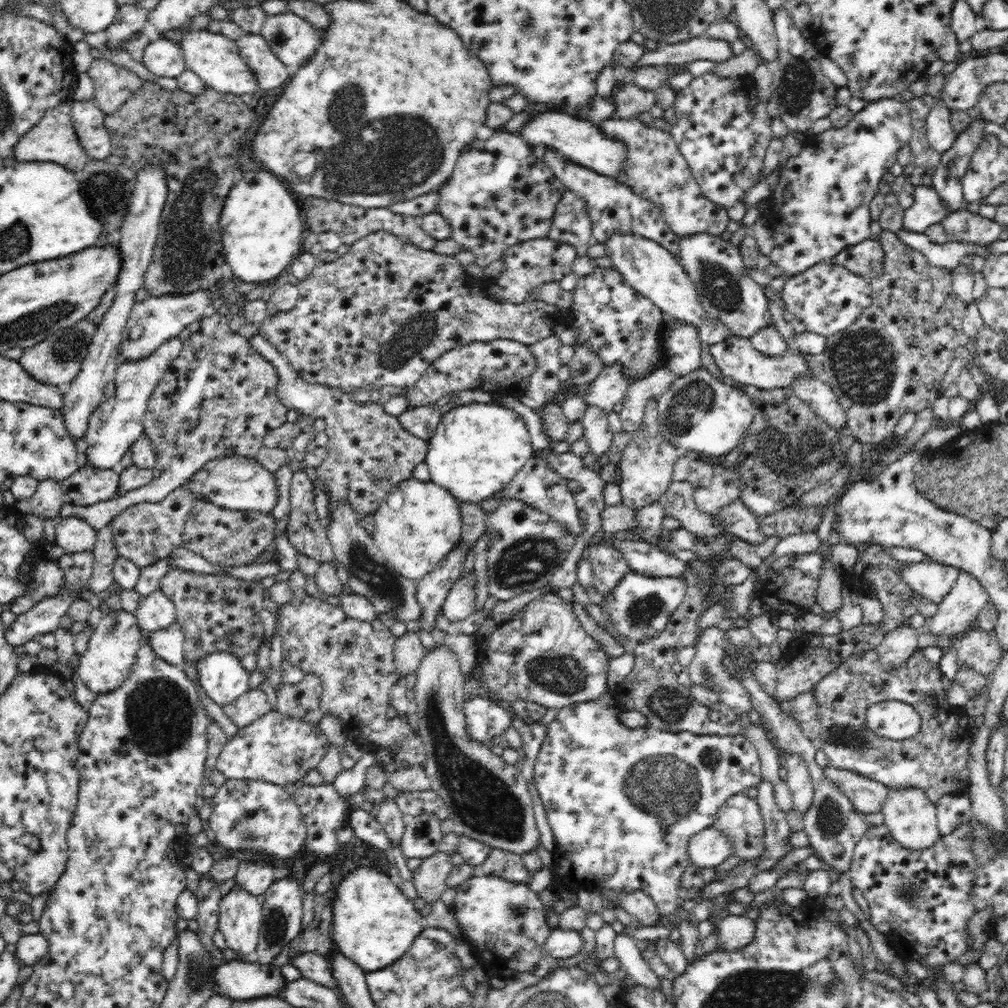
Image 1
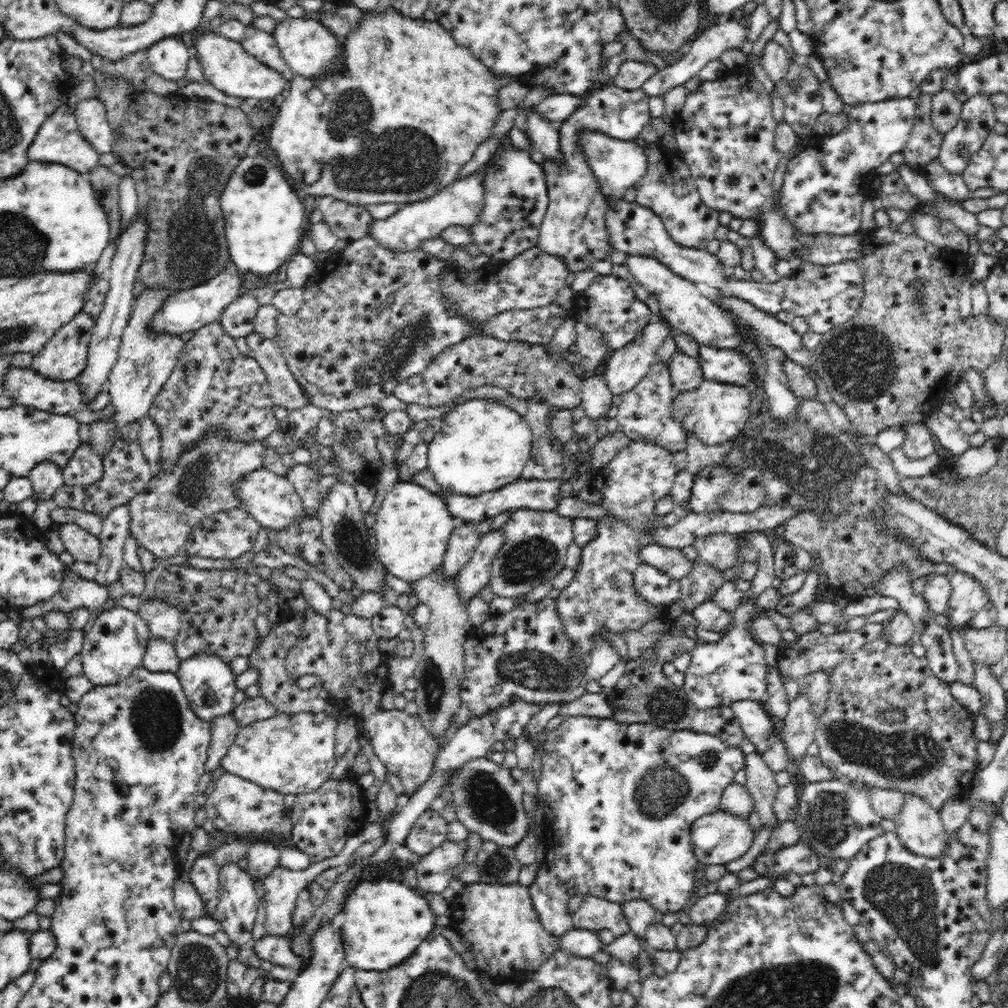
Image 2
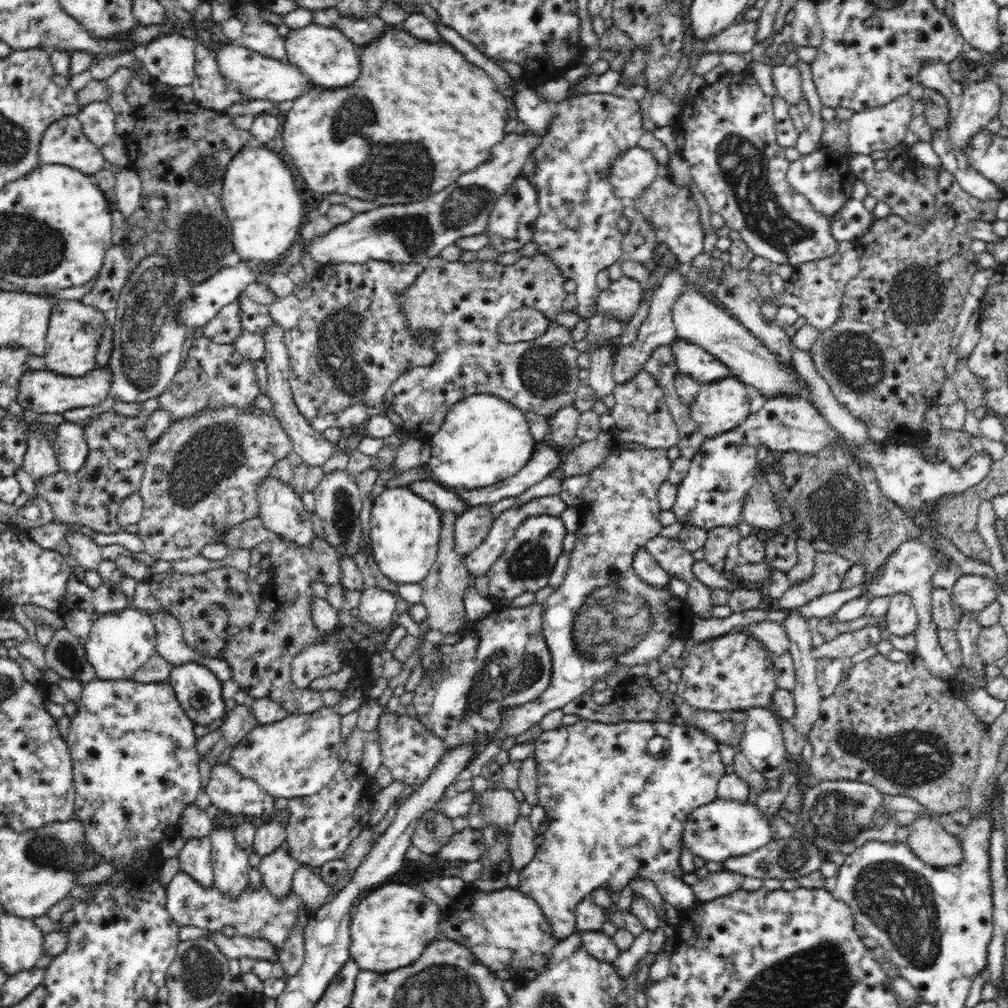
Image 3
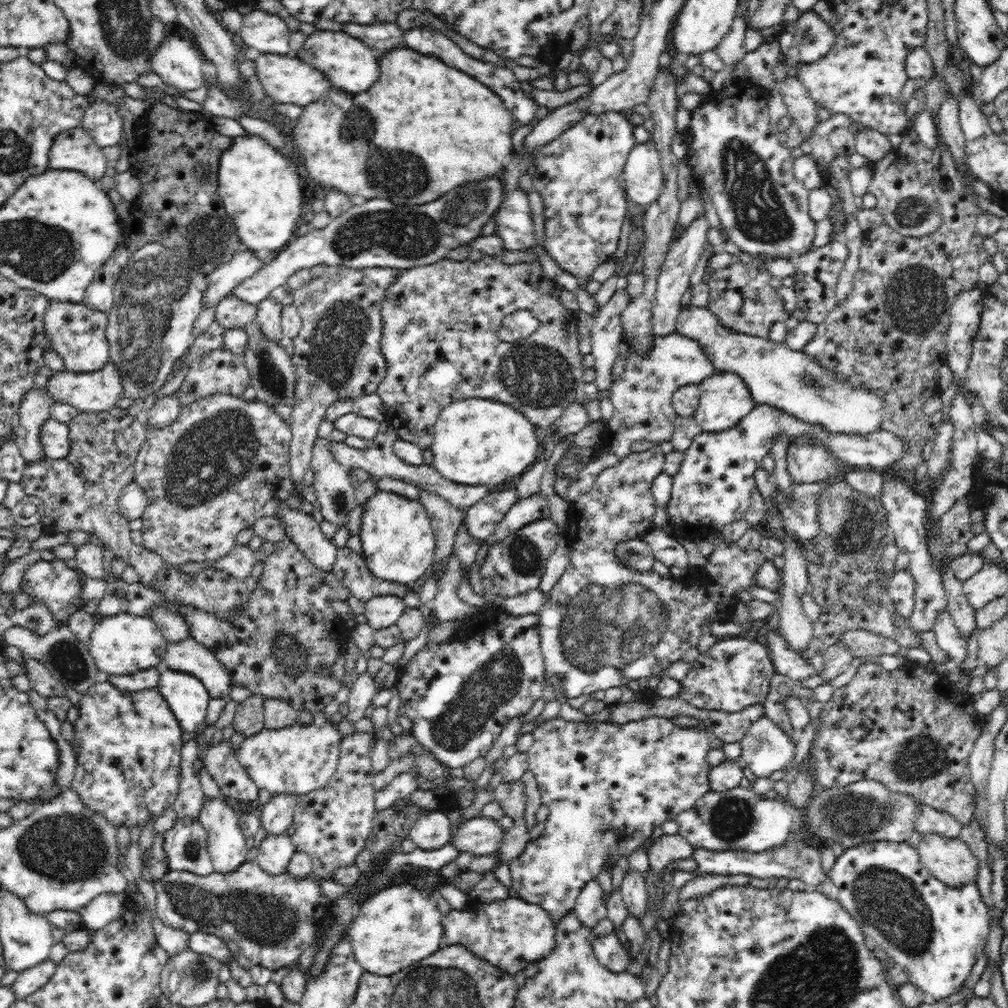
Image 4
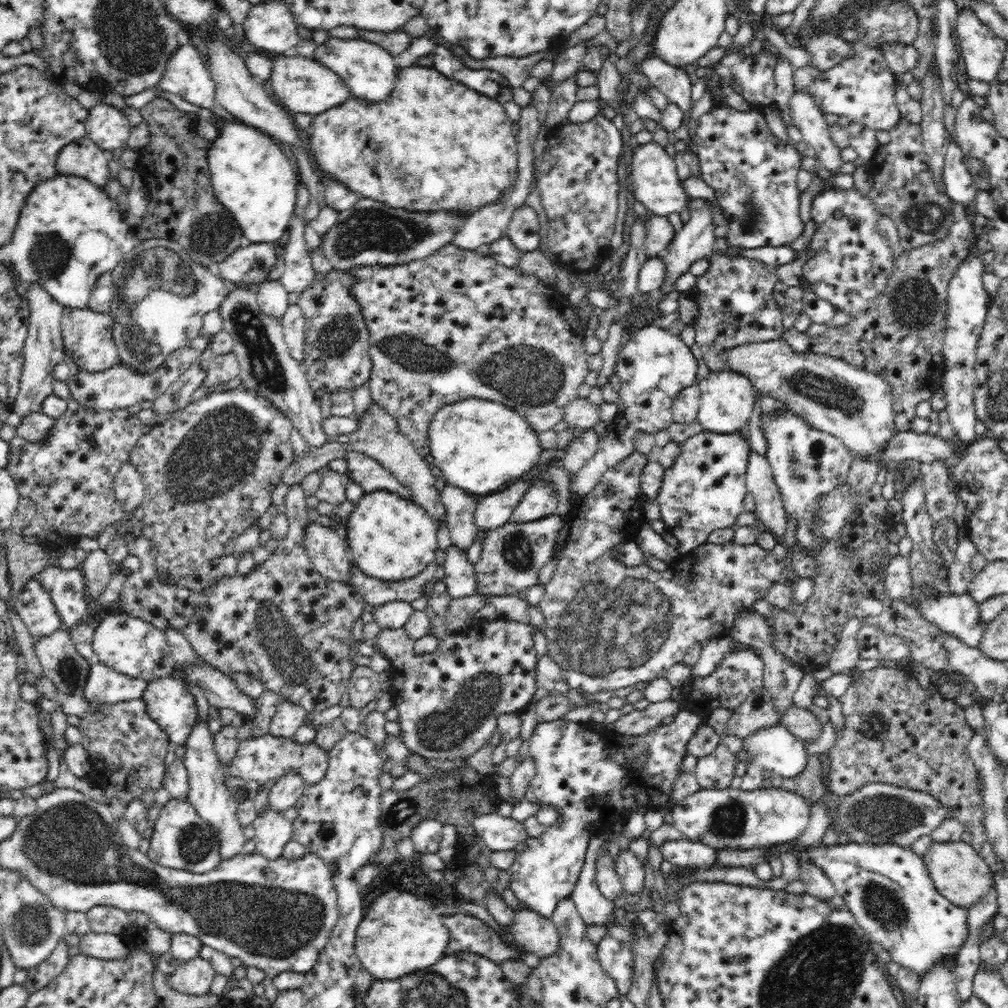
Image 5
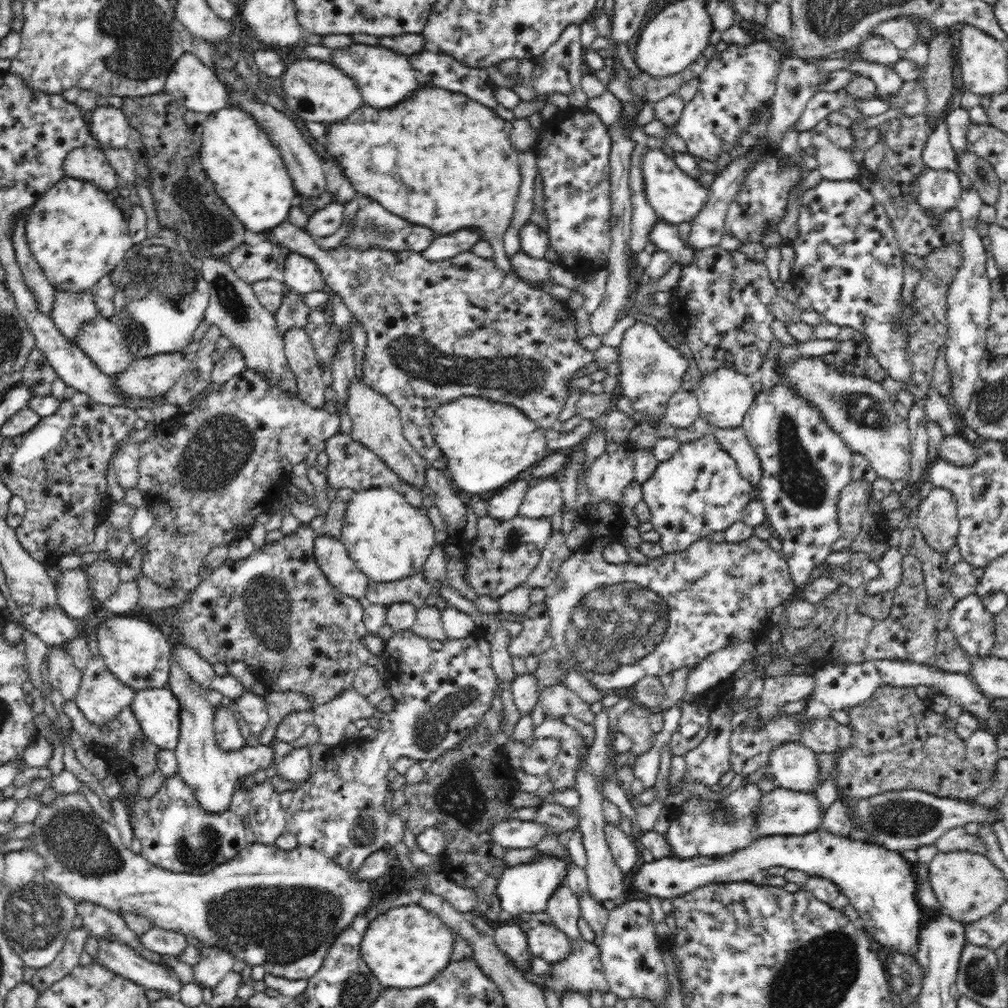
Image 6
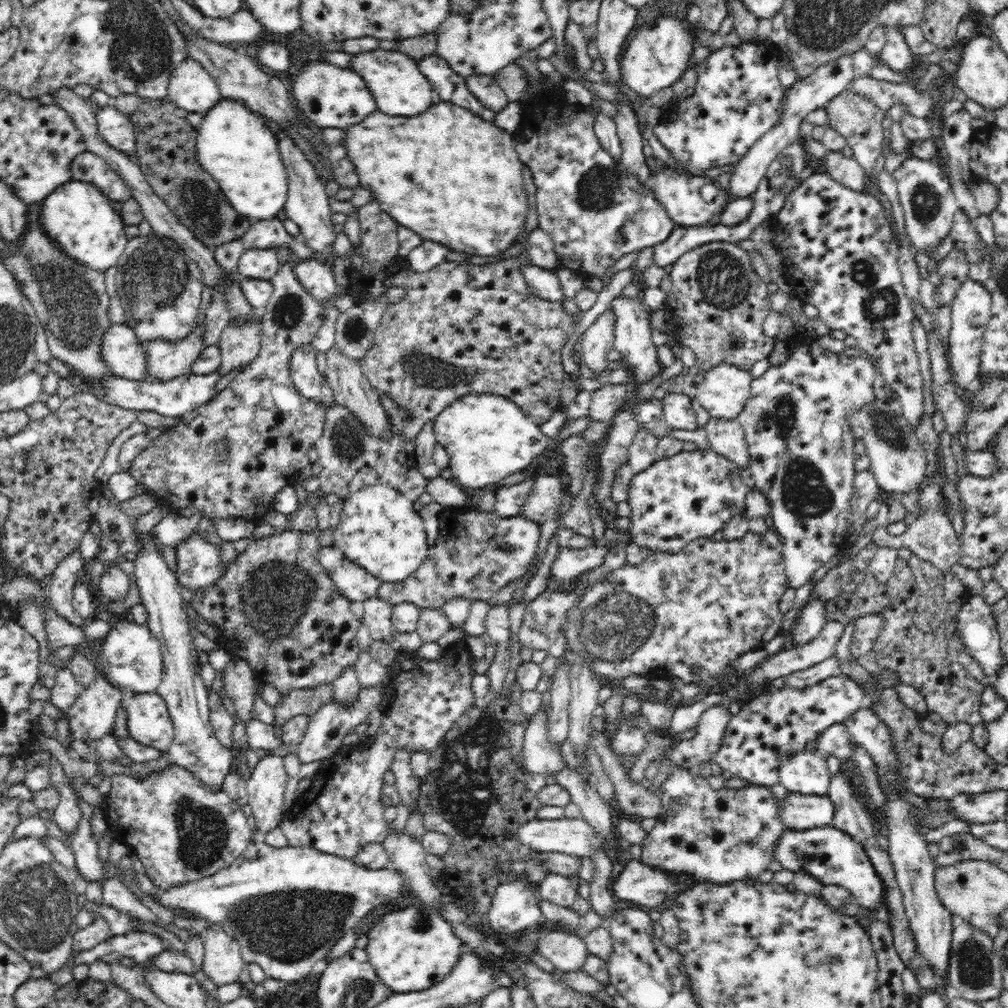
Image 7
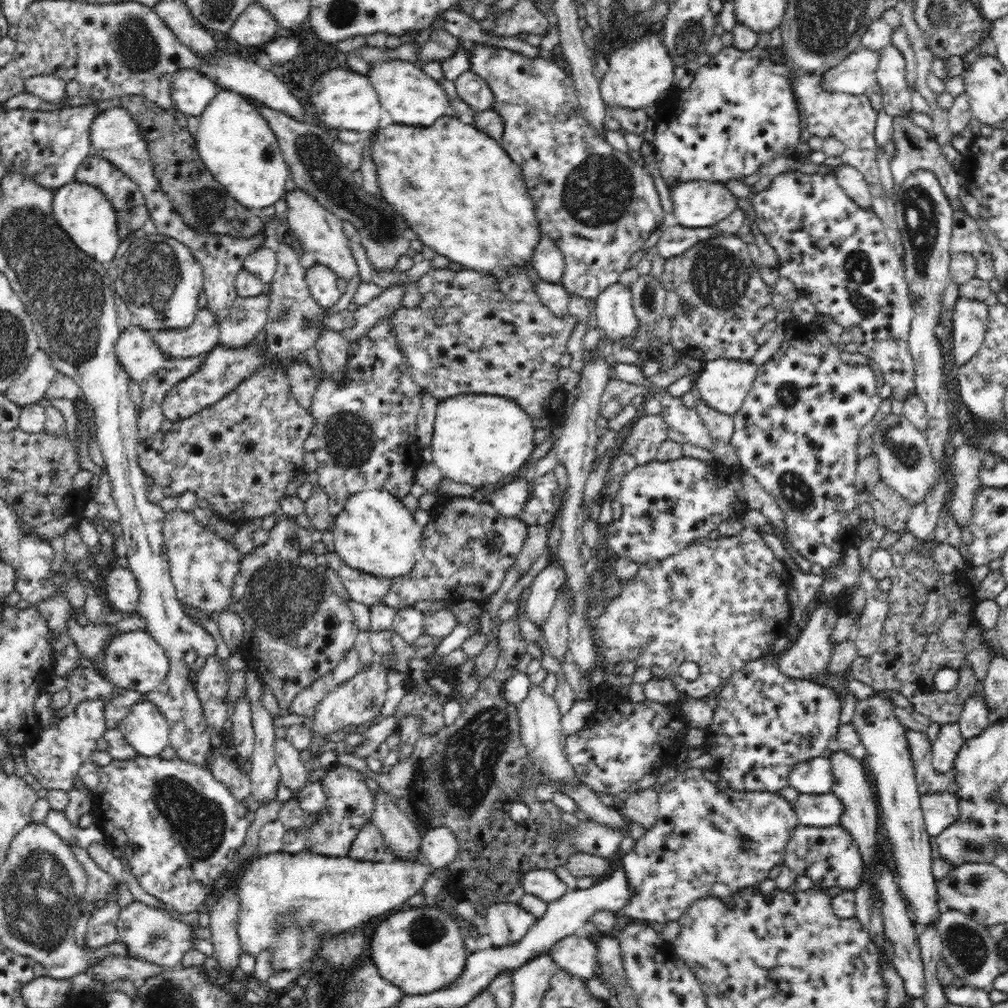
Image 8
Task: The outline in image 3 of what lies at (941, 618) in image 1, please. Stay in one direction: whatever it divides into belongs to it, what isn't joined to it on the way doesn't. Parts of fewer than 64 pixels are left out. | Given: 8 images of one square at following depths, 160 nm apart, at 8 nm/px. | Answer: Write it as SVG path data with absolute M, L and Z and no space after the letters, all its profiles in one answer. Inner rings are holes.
M985 574L962 575L952 586L951 597L958 610L980 613L997 600L997 583Z

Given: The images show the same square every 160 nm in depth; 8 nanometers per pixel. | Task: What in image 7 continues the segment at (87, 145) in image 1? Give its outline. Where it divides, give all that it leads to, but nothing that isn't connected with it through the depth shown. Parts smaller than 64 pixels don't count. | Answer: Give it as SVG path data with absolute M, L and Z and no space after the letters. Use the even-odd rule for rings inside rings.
M111 104L99 107L95 112L100 137L116 151L136 160L138 142L133 123Z

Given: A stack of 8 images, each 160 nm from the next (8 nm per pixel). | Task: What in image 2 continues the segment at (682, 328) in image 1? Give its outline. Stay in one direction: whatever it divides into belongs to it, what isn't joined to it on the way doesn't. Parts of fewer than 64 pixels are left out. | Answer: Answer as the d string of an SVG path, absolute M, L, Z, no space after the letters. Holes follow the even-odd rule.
M676 350L668 362L668 367L675 392L694 390L704 382L702 369L696 357L689 357Z

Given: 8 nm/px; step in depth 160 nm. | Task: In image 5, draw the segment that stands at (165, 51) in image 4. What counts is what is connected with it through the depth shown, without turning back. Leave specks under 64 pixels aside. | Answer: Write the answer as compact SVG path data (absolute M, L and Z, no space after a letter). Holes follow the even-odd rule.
M192 44L180 45L178 50L169 58L166 65L164 74L160 79L160 82L152 88L147 88L138 94L135 98L125 96L121 99L121 106L125 104L128 108L140 109L144 107L152 99L158 98L161 92L170 92L185 101L189 101L190 104L195 104L201 109L218 110L216 104L216 87L214 79L212 78L210 68L204 63L204 58L201 56L201 52L196 49Z

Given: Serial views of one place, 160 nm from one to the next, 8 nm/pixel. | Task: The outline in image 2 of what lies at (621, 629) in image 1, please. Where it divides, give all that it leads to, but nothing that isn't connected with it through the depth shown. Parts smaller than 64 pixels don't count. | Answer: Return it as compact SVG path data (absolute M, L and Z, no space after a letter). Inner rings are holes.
M641 562L633 572L633 583L637 594L654 607L669 607L681 599L680 581L670 578L663 570Z

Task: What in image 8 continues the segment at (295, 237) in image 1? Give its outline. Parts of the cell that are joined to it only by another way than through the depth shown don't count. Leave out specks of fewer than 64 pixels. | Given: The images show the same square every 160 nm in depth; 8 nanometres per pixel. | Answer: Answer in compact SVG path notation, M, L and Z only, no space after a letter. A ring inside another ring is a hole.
M222 88L208 102L198 119L200 119L198 131L193 134L197 152L204 167L228 191L232 199L246 208L261 209L274 205L275 202L285 196L286 181L289 179L291 172L288 164L284 161L277 137L254 103L241 94Z

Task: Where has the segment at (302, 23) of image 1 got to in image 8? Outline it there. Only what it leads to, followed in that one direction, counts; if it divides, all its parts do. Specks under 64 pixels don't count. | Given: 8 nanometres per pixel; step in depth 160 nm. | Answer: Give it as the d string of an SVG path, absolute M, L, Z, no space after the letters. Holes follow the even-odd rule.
M395 60L371 65L368 77L379 94L381 108L390 113L394 124L430 128L436 120L449 115L450 99L442 85L414 63Z

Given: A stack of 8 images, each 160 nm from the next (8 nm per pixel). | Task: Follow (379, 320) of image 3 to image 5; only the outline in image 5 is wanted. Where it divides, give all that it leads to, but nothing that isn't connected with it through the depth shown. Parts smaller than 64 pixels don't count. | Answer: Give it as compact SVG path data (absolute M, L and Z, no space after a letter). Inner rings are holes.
M333 269L325 280L315 280L300 293L297 305L305 318L304 365L311 391L324 396L334 390L348 390L368 382L372 361L368 355L368 329L360 305L348 291L347 272ZM292 485L283 502L285 506L282 508L282 513L288 519L289 529L286 536L278 541L279 545L276 550L262 563L255 564L248 573L241 575L236 572L234 576L222 576L222 578L216 580L212 586L208 586L208 588L204 588L204 590L200 590L200 592L192 592L185 587L177 586L176 584L162 583L162 581L158 580L158 576L155 574L155 558L157 555L155 544L144 536L138 537L137 539L129 538L127 544L129 553L138 556L140 559L140 567L136 571L128 572L124 586L121 588L120 597L112 609L144 620L164 632L166 630L178 630L189 641L189 644L201 659L215 670L220 670L220 672L226 674L232 674L234 671L248 673L251 677L259 680L265 690L279 694L285 698L285 700L303 706L308 713L314 714L338 704L340 698L347 693L352 672L355 670L355 668L353 668L354 659L351 659L351 645L354 641L352 639L353 634L351 629L353 628L353 623L361 618L364 613L365 604L367 603L354 585L346 585L340 581L333 581L322 575L314 576L314 570L310 568L310 559L304 544L305 528L311 522L308 519L307 513L309 507L306 505L306 498L300 485Z

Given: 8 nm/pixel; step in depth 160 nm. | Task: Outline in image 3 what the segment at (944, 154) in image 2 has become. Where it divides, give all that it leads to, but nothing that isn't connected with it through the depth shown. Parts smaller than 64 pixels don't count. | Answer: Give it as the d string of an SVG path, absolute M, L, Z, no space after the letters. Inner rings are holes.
M984 72L982 78L965 85L963 91L958 116L948 132L952 143L965 150L970 138L997 116L1003 92L991 72Z

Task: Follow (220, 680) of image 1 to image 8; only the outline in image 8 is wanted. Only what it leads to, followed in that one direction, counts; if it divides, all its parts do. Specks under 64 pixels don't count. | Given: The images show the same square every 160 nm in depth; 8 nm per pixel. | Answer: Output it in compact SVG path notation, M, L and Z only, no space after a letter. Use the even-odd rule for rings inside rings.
M148 701L133 704L129 708L128 714L119 722L117 729L123 734L123 738L133 747L137 755L160 757L160 753L170 745L168 721L160 709Z

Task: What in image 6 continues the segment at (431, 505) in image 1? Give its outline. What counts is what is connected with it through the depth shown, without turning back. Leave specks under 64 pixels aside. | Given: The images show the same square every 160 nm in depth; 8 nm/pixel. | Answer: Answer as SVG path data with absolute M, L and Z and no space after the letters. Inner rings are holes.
M374 487L352 495L346 502L344 526L338 539L372 583L400 580L421 572L435 544L434 526L426 512L405 493L388 487Z

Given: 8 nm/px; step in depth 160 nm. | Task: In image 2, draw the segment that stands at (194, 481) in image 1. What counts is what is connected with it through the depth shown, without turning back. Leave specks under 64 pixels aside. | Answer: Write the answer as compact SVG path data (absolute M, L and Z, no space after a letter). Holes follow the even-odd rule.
M266 468L245 474L241 481L235 484L235 493L242 502L245 502L245 510L260 523L262 528L280 532L306 517L302 499L290 479L274 474Z

